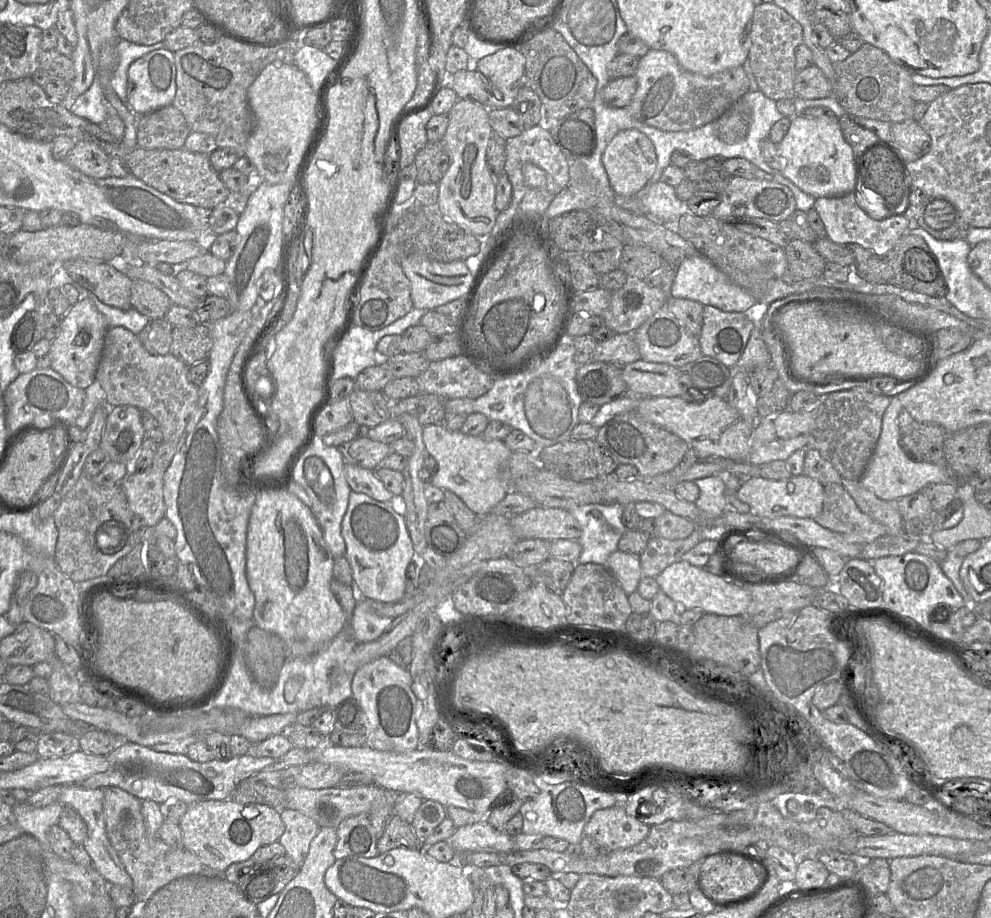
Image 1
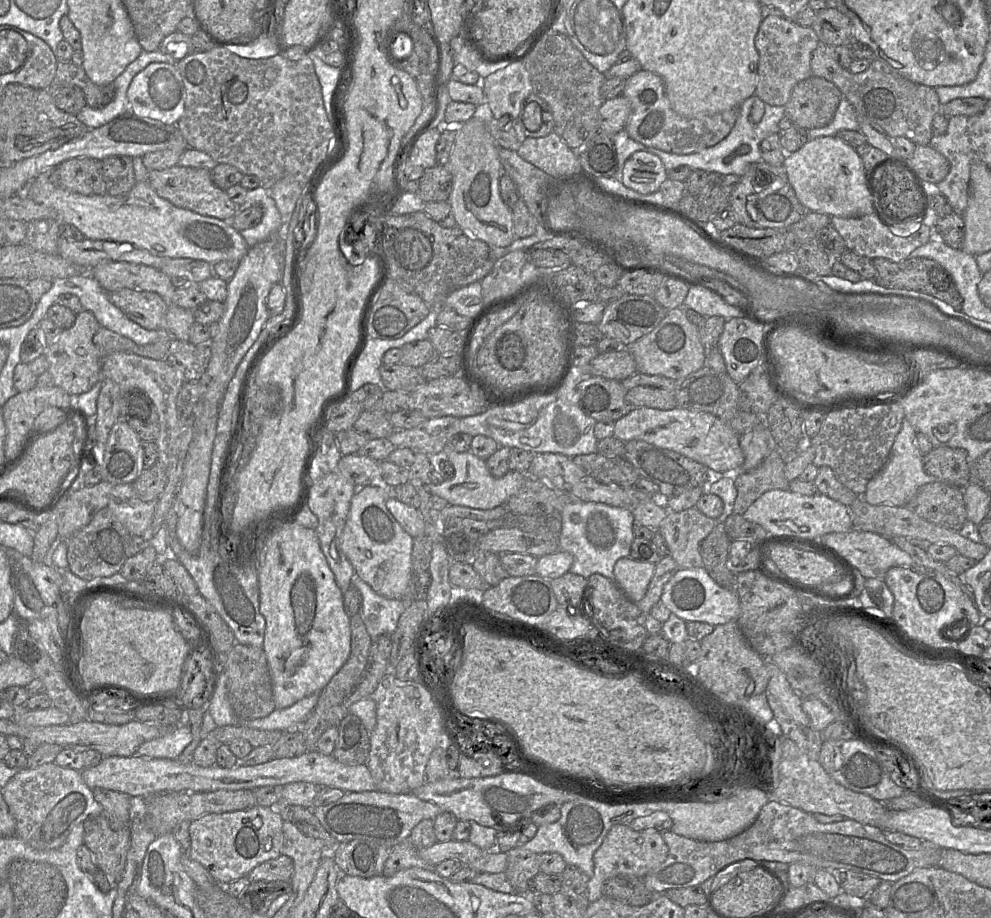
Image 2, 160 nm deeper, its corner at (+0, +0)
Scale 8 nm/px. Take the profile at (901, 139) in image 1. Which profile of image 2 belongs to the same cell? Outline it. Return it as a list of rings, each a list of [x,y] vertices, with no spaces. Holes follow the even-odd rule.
[[[916,145],[912,157],[907,161],[929,184],[938,184],[949,173],[948,160],[930,145]]]

